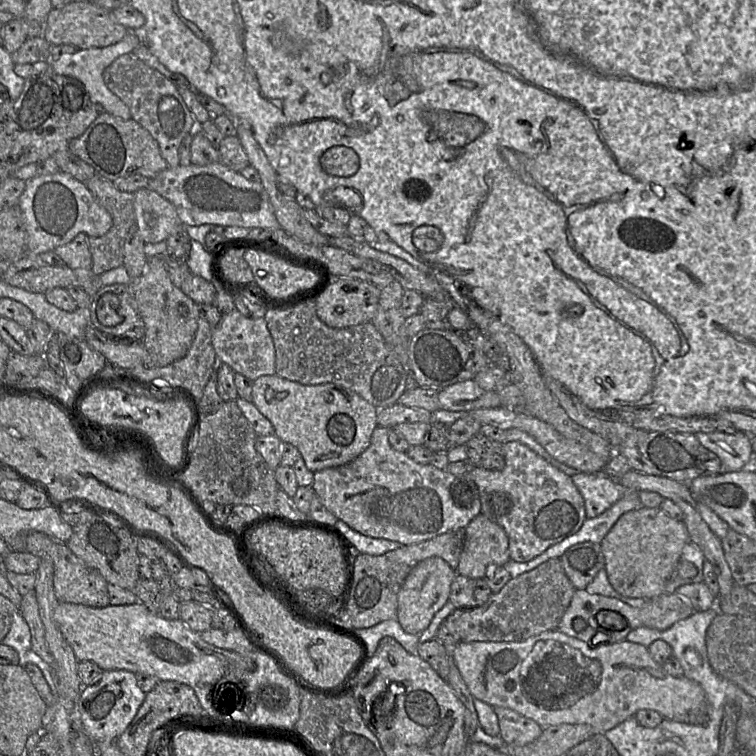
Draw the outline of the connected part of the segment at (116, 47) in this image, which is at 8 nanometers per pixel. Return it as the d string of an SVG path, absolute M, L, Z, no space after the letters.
M130 31L121 41L103 48L78 49L74 54L64 55L56 60L49 60L48 65L55 73L70 76L81 81L91 100L99 104L104 112L124 120L131 119L131 113L127 105L121 101L106 86L103 80L104 70L118 57L131 53L142 42L139 32Z

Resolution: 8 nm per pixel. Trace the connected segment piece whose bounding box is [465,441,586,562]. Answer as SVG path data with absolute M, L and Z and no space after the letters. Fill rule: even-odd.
M510 441L502 443L502 447L505 457L502 470L474 467L465 475L478 488L480 514L505 530L510 560L528 562L581 528L586 519L584 500L571 477L527 446Z

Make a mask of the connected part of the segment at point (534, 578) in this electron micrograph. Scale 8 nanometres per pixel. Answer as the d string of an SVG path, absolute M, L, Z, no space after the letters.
M553 558L533 570L511 578L499 592L492 593L484 605L455 609L446 618L446 627L452 634L458 635L458 643L473 641L521 642L543 632L557 630L575 590L575 587L566 576L559 558Z

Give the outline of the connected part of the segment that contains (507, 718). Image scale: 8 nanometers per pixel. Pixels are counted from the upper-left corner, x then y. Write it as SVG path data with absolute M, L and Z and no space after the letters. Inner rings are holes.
M493 707L498 717L500 735L503 741L511 745L526 745L535 741L543 729L535 721L503 707Z

